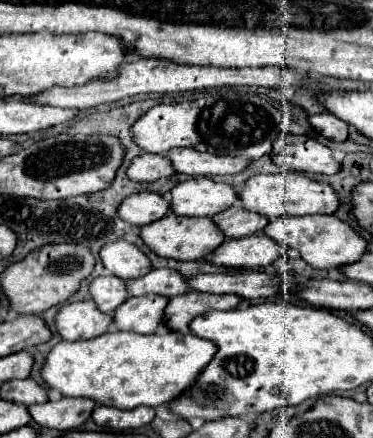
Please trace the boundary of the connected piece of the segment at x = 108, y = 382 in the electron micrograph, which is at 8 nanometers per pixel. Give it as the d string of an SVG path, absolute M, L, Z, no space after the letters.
M107 332L95 340L77 340L77 342L59 342L47 356L47 362L41 370L43 380L49 388L57 388L63 396L85 396L93 398L97 404L115 406L115 408L135 408L135 406L161 406L171 402L179 390L187 390L195 382L195 374L207 366L215 356L215 344L205 338L195 338L195 334L151 334L143 336L137 332Z

